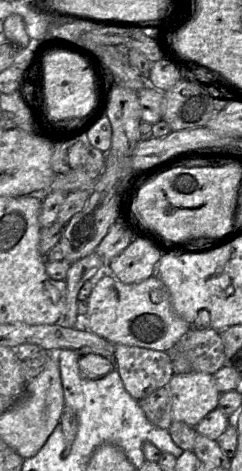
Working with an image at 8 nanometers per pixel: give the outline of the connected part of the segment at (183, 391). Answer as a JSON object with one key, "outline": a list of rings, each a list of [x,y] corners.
{"outline":[[[195,371],[174,374],[168,386],[172,394],[172,420],[195,427],[218,407],[221,393],[211,374]]]}

